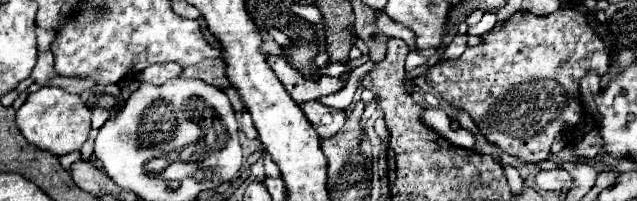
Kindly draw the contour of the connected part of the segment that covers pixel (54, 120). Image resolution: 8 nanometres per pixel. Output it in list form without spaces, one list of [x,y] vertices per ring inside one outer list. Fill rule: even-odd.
[[[42,87],[36,93],[28,95],[26,103],[16,113],[16,123],[32,145],[56,155],[66,155],[72,151],[80,151],[82,143],[88,139],[90,115],[92,113],[84,105],[80,95],[72,95],[60,87]]]

